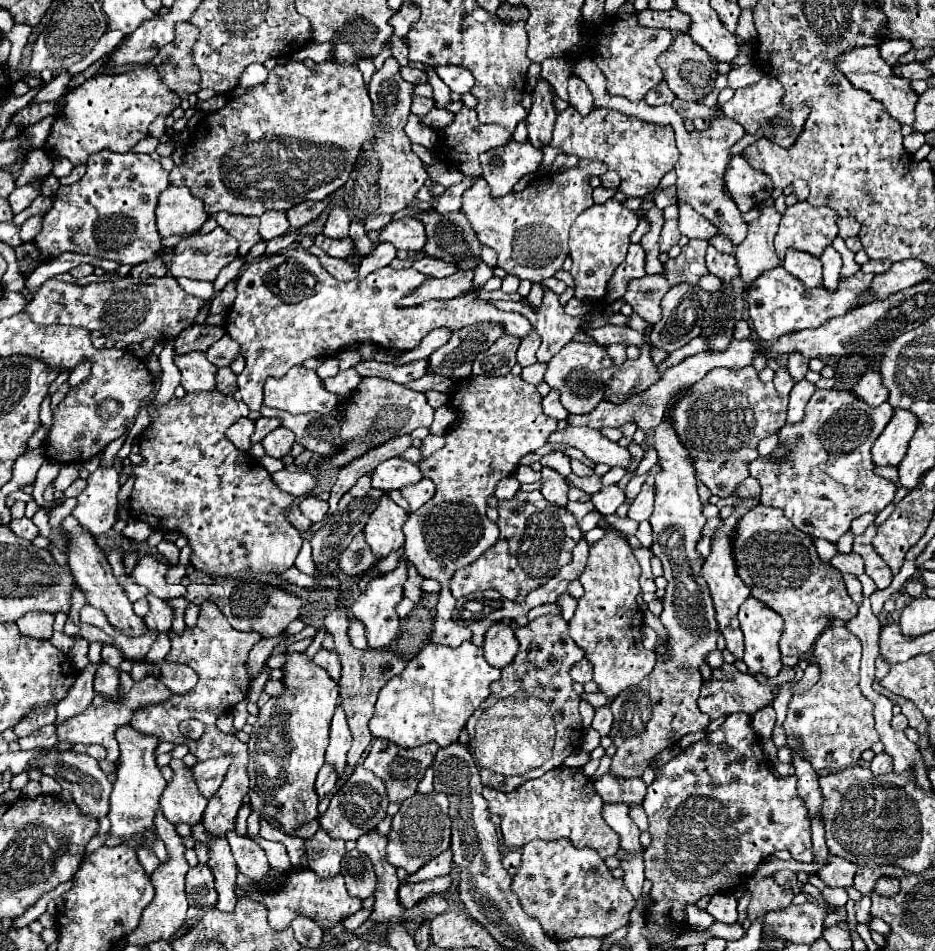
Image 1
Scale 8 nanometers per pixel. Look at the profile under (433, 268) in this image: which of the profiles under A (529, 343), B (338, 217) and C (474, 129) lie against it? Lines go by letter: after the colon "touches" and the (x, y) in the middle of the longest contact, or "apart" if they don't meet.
A: apart
B: apart
C: apart

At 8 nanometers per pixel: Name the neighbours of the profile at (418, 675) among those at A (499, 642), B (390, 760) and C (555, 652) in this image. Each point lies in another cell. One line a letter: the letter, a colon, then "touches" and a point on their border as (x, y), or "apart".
A: touches (487, 660)
B: touches (406, 747)
C: touches (490, 687)

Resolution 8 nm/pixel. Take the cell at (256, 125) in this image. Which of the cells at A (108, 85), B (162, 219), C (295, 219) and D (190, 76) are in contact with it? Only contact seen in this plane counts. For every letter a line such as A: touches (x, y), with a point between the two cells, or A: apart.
A: apart
B: touches (193, 195)
C: touches (306, 200)
D: apart

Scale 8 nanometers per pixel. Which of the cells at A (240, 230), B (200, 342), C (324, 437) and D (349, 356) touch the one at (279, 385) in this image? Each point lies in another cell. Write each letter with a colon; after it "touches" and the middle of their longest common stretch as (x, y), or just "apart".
A: apart
B: apart
C: touches (294, 413)
D: apart

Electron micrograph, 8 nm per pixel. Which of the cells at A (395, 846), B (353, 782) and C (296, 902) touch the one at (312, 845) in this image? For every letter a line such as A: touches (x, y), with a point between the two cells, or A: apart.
A: apart
B: touches (331, 837)
C: touches (320, 877)

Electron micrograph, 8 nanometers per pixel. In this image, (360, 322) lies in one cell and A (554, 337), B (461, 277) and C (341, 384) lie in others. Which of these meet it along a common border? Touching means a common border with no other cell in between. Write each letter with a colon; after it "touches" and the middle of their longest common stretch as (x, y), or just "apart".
A: touches (513, 311)
B: touches (428, 299)
C: apart

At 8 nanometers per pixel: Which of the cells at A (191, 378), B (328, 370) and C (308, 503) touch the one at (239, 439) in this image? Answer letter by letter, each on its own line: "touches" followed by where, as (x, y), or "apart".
A: apart
B: apart
C: apart

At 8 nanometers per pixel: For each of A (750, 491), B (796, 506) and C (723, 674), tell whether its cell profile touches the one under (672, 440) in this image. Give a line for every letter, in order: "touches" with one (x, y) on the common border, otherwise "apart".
A: apart
B: apart
C: touches (699, 708)

